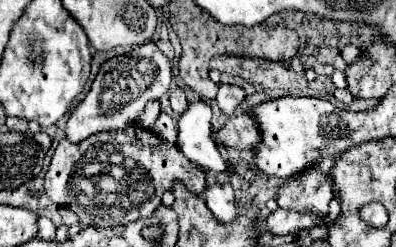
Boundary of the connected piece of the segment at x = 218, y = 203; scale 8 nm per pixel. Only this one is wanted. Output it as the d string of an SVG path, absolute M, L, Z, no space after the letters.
M213 184L207 186L203 192L203 198L207 202L207 208L213 212L213 216L221 222L231 222L237 218L237 206L235 206L235 192L231 184Z

